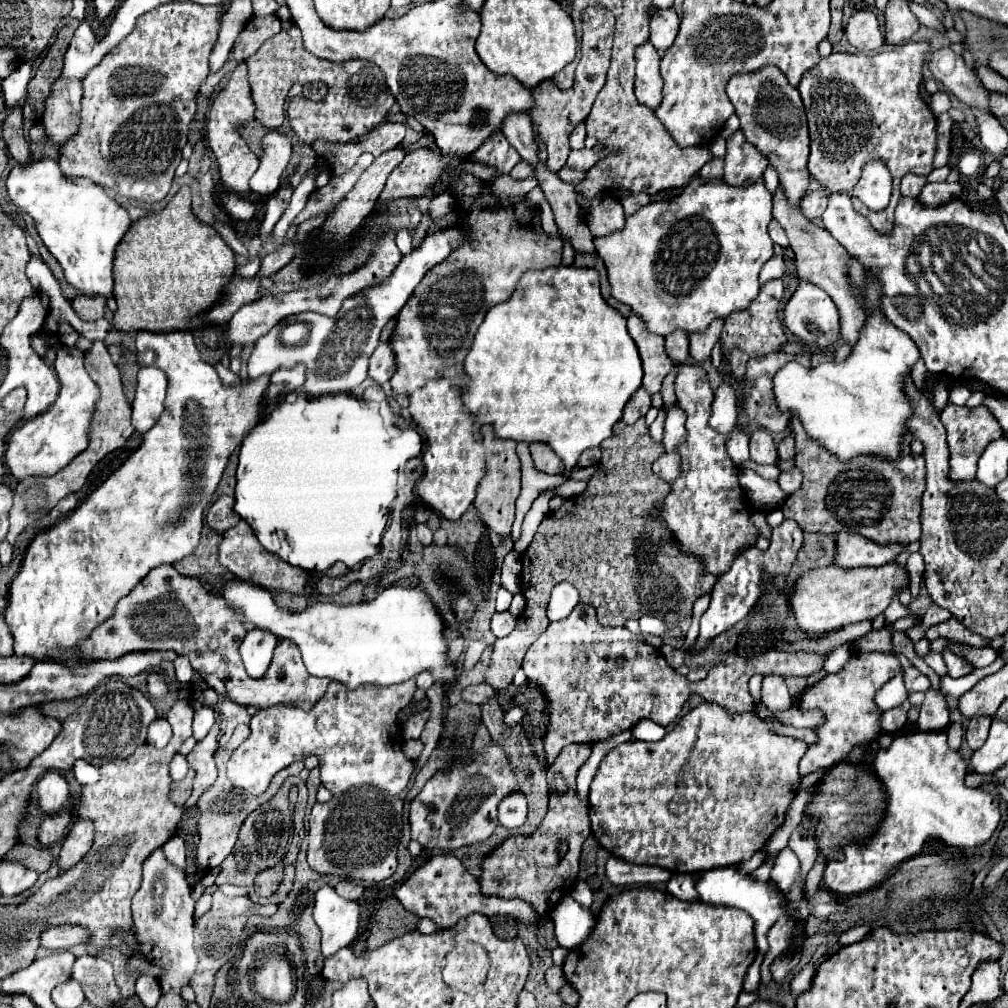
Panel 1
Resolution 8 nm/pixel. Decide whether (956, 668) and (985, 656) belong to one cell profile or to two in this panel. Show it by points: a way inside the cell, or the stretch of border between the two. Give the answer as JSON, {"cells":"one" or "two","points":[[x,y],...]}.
{"cells":"two","points":[[947,648],[950,651],[952,651],[954,655],[961,657],[963,660],[966,660],[971,666],[973,666],[973,668],[975,668]]}

